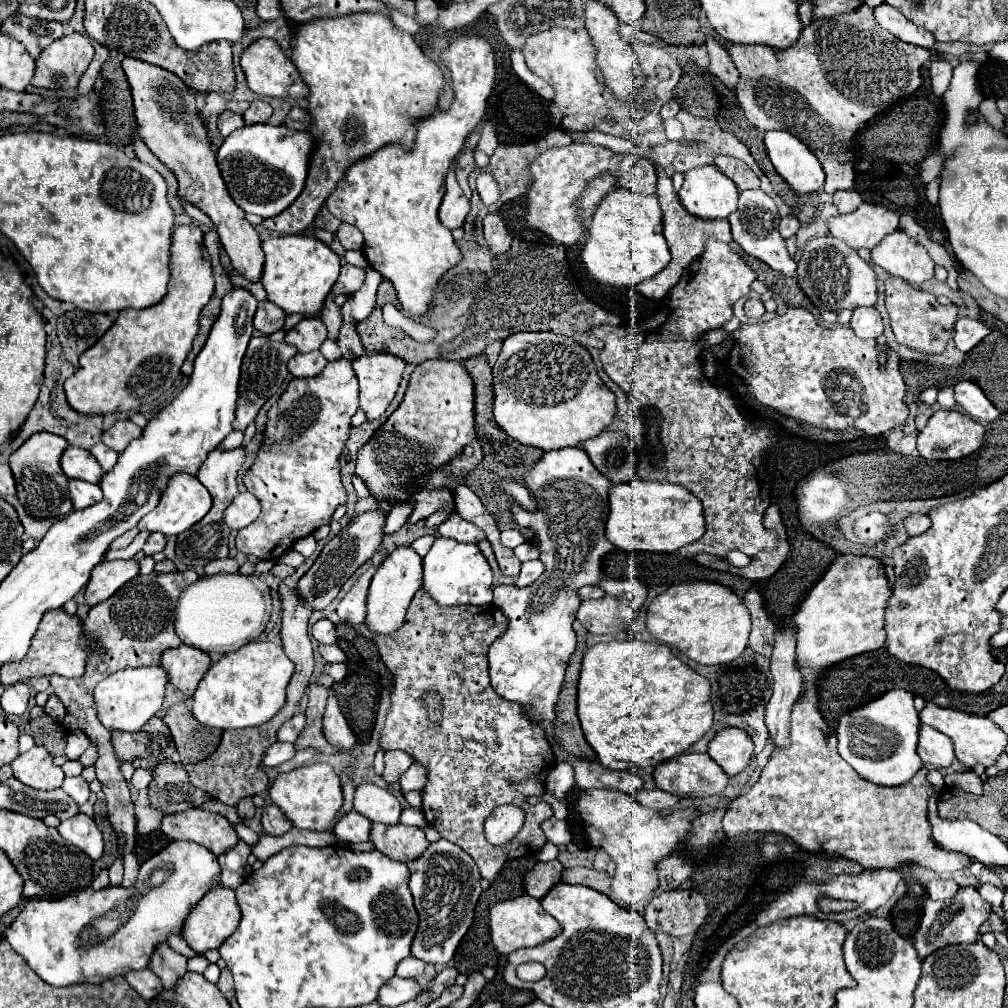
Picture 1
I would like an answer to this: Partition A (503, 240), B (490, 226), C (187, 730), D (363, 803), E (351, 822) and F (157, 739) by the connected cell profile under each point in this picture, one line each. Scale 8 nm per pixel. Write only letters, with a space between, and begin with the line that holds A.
A B
C
D
E
F

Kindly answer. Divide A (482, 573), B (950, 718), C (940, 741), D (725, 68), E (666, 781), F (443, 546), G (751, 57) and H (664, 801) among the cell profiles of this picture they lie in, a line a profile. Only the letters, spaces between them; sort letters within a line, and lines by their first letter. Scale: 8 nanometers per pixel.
A F
B
C
D
E
G
H

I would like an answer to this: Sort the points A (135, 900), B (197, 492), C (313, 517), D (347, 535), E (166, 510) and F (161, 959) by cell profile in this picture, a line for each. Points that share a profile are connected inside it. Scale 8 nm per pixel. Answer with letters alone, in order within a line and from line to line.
A
B E
C
D
F

